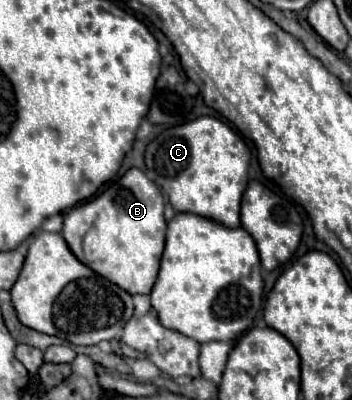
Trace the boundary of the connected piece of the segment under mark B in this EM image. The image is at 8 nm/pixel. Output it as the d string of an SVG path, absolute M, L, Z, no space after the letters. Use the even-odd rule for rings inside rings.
M131 168L117 182L111 182L93 200L87 200L71 208L69 212L65 212L63 238L67 240L77 260L81 260L85 266L89 266L99 276L105 276L109 282L117 284L129 294L149 294L157 280L159 260L161 260L163 246L165 246L167 222L163 218L163 208L165 208L165 198L161 190L139 168Z

